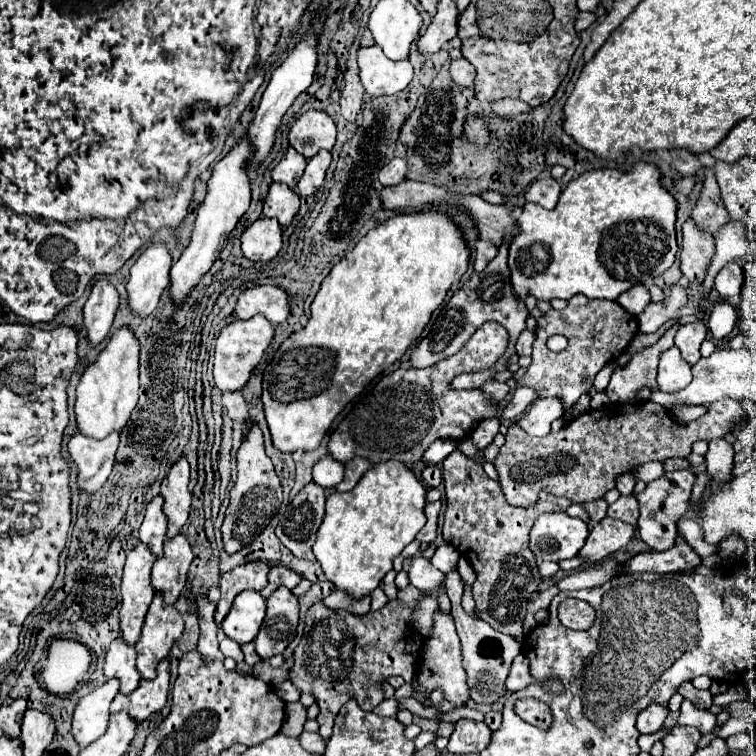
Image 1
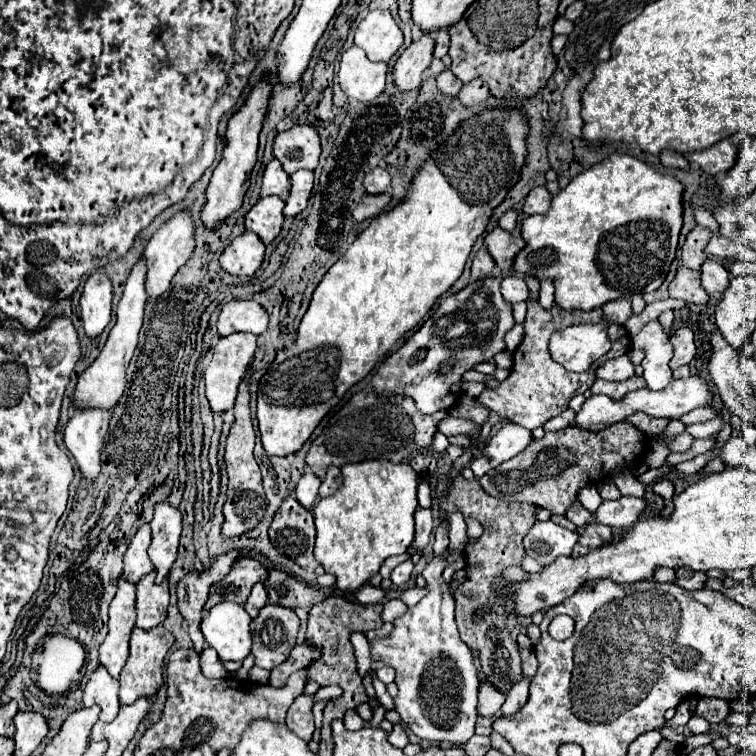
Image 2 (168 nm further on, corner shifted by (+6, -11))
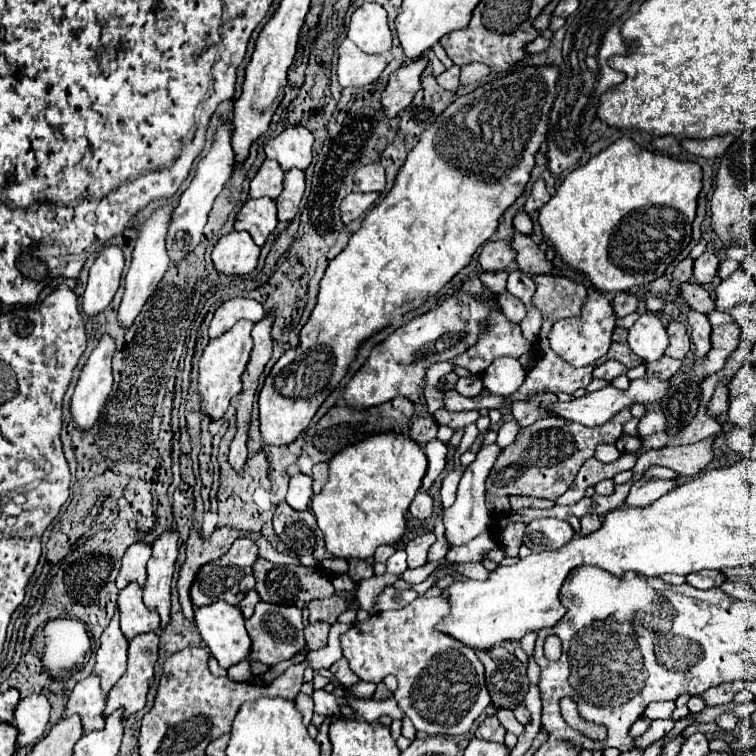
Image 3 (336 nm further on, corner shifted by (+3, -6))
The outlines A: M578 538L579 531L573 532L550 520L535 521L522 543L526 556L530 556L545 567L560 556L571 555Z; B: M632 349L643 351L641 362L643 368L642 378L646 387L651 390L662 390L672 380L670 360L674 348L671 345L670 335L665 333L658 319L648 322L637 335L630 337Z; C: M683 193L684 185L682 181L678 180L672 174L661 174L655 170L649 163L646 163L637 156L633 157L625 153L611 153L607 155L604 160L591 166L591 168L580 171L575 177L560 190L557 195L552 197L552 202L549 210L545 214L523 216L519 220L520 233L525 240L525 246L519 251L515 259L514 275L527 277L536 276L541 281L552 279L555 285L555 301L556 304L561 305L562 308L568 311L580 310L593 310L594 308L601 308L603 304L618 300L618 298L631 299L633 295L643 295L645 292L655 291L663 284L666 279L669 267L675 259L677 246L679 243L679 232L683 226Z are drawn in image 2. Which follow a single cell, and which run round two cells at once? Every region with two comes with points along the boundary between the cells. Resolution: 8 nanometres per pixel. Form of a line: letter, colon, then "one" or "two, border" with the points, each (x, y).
A: one
B: one
C: one

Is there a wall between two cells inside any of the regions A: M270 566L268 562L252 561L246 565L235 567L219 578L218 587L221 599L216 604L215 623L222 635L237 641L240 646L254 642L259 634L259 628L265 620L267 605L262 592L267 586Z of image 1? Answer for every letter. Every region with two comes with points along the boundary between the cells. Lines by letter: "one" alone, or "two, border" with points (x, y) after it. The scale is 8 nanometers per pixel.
A: two, border (261, 592), (249, 589), (243, 590), (232, 601), (227, 614), (222, 620), (220, 629)

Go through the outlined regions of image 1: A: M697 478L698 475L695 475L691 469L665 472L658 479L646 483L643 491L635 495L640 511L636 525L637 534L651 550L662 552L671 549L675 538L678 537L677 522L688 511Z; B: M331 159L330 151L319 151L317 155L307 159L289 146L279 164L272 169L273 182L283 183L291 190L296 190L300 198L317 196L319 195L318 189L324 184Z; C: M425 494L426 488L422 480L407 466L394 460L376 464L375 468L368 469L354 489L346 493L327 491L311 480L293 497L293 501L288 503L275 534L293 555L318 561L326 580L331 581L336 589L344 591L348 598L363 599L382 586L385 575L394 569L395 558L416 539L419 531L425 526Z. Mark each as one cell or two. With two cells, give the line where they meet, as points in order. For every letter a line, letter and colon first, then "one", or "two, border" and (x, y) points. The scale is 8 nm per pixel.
A: one
B: two, border (308, 159), (303, 172), (298, 178), (296, 189)
C: two, border (329, 491), (325, 499), (324, 516), (316, 530), (315, 540), (311, 546), (316, 559)

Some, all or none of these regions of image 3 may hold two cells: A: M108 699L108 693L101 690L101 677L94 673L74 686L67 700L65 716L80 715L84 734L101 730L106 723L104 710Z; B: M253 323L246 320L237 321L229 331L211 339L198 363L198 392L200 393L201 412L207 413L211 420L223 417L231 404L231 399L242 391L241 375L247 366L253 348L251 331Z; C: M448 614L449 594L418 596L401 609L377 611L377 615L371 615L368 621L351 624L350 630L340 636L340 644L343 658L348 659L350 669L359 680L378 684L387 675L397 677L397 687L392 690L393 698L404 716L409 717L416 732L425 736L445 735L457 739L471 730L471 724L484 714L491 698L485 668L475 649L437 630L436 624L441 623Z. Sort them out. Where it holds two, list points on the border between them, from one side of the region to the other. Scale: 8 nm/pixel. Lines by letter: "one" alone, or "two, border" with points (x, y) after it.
A: one
B: one
C: one

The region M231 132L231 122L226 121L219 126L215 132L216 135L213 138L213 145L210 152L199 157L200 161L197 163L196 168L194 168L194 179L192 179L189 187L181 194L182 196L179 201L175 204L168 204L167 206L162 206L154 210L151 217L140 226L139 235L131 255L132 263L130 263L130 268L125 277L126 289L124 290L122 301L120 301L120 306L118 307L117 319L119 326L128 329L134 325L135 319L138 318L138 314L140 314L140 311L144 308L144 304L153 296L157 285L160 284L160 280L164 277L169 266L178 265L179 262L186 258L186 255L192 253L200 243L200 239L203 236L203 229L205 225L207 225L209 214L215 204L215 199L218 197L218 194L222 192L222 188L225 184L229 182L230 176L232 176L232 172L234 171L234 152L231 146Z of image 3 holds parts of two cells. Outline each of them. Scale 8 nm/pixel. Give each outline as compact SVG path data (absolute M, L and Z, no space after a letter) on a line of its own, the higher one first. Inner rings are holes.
M226 121L224 124L219 126L216 130L216 135L213 138L213 145L209 153L199 157L200 161L197 163L196 168L194 168L194 179L192 179L189 187L181 194L179 201L173 204L173 211L169 224L167 227L167 254L172 265L178 265L182 259L186 258L186 255L192 253L196 249L197 245L200 243L200 239L203 236L203 229L207 225L209 214L211 209L214 207L215 199L218 194L222 192L222 188L229 182L230 176L232 176L233 170L233 159L234 152L231 146L231 132L232 126L231 122Z
M173 204L162 206L154 210L151 217L140 226L139 235L131 255L132 263L130 263L130 268L125 277L126 289L118 307L118 324L125 329L134 325L135 319L138 318L138 314L144 308L144 304L151 299L151 296L153 296L154 291L157 289L157 285L160 284L160 280L164 277L166 270L172 265L168 258L166 248L167 227L172 211Z

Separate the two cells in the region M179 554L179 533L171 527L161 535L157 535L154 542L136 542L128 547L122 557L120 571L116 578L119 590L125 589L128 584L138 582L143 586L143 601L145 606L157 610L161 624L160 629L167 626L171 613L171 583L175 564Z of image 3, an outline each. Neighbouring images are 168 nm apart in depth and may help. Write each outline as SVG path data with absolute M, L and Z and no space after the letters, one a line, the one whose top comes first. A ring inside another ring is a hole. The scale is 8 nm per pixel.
M171 527L169 530L164 531L161 535L157 535L154 542L152 542L152 556L149 556L147 563L147 578L143 586L143 601L145 606L157 610L161 624L160 629L167 626L171 613L171 583L175 570L175 564L179 554L179 533L176 529Z
M136 542L128 547L122 557L120 571L116 578L116 586L119 590L125 589L133 582L138 582L141 586L145 585L149 556L152 556L151 542Z

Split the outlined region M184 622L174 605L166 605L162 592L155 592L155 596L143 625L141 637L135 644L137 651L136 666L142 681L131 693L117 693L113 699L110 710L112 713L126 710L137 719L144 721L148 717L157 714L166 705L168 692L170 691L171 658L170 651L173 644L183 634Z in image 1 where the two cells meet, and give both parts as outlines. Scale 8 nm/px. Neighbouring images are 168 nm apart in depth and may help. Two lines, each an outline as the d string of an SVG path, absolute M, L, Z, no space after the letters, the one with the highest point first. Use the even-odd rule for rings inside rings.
M155 592L141 637L135 644L136 666L142 679L155 678L159 662L170 656L173 644L183 630L184 622L177 608L164 603L162 592Z
M167 656L159 662L155 678L142 679L139 686L131 693L117 693L110 705L110 710L112 713L126 710L137 719L137 722L144 721L160 712L166 705L170 679L171 658Z

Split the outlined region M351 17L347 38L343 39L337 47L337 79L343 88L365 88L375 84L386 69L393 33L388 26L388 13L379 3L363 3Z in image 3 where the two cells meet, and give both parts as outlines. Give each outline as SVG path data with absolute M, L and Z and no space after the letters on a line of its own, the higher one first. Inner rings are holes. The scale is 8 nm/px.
M366 2L351 16L347 38L368 54L388 55L392 47L392 31L386 9L376 2Z
M348 38L343 39L337 49L336 73L343 88L365 88L375 84L389 59L385 54L364 53Z

